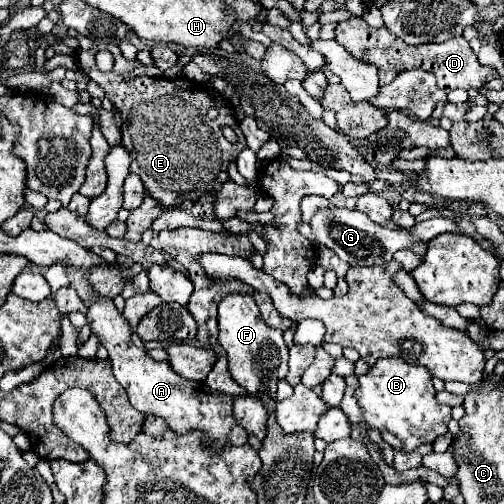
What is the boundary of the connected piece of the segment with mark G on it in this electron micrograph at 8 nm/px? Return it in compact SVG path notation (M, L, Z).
M337 206L329 208L329 220L311 220L311 228L315 230L315 236L317 236L313 244L317 244L317 246L323 244L323 246L331 248L349 266L387 264L387 262L391 262L393 254L401 248L411 248L417 242L429 242L435 236L445 234L445 232L461 232L459 226L453 220L445 218L445 216L425 220L421 224L415 224L409 230L391 230L387 226L375 224L373 220L369 220L369 216L365 216L357 210L337 208Z

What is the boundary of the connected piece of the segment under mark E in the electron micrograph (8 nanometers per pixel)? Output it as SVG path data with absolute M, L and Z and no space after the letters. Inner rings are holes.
M107 44L103 46L93 46L91 50L79 50L76 54L77 64L91 80L95 80L103 92L107 94L107 98L113 102L113 106L121 112L123 118L123 144L125 148L129 148L131 152L131 172L135 172L143 184L145 190L157 198L165 208L173 208L175 204L183 202L183 200L197 200L201 196L207 196L211 190L217 190L225 180L229 180L227 176L227 164L231 160L235 160L235 156L245 148L245 138L243 132L239 128L239 122L233 118L231 108L227 106L225 110L225 100L219 98L215 92L203 90L197 82L191 82L187 78L177 78L177 80L167 80L167 78L147 78L147 76L139 76L139 78L121 78L115 76L115 72L109 74L101 74L93 64L95 64L95 54L107 48ZM209 108L219 108L219 118L211 120L207 116ZM229 124L235 132L237 132L237 142L231 144L225 140L225 136L221 134L221 126Z

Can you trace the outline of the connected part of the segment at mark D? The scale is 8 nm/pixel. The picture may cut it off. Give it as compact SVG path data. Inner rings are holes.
M351 18L347 22L337 24L335 28L335 40L357 60L361 62L369 62L373 66L377 66L379 70L379 84L391 84L397 74L401 74L403 70L411 70L411 68L421 68L425 72L431 72L437 76L437 86L445 92L453 90L453 88L475 88L479 90L483 80L493 80L497 78L495 68L491 66L481 66L475 52L471 50L471 46L467 44L467 40L461 38L453 38L447 40L443 44L421 44L421 46L409 46L405 44L401 38L393 36L385 26L383 28L371 28L363 18Z

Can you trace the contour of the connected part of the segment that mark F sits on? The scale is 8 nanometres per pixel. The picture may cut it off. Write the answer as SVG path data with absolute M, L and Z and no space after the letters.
M229 294L219 304L219 344L227 352L229 372L247 394L267 392L275 398L277 380L287 376L287 346L283 332L271 328L261 318L253 294Z

